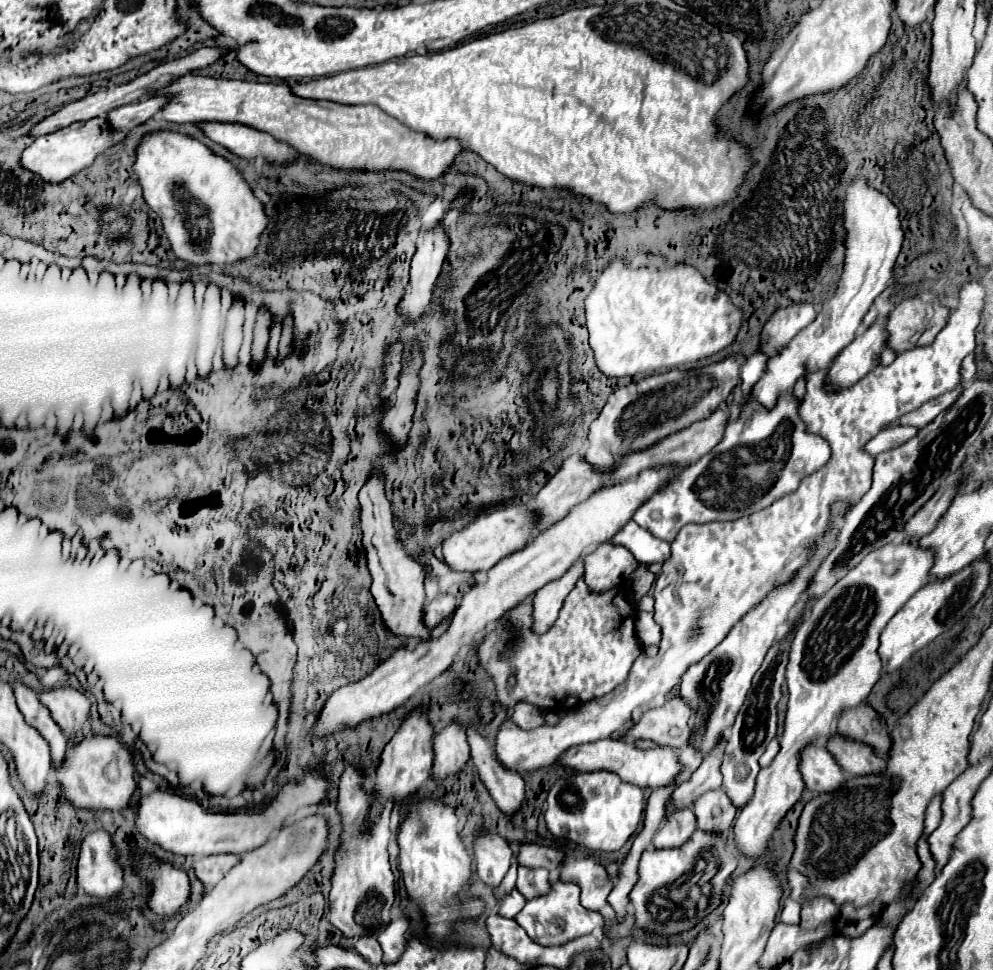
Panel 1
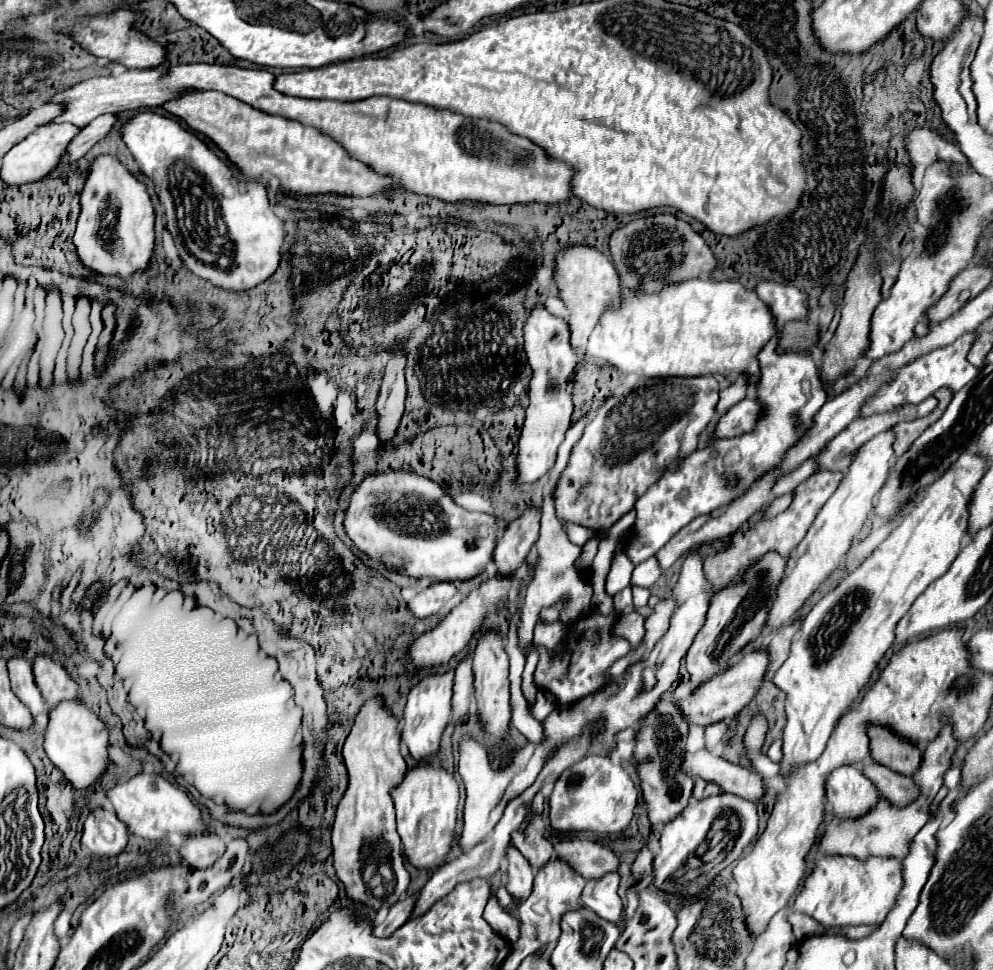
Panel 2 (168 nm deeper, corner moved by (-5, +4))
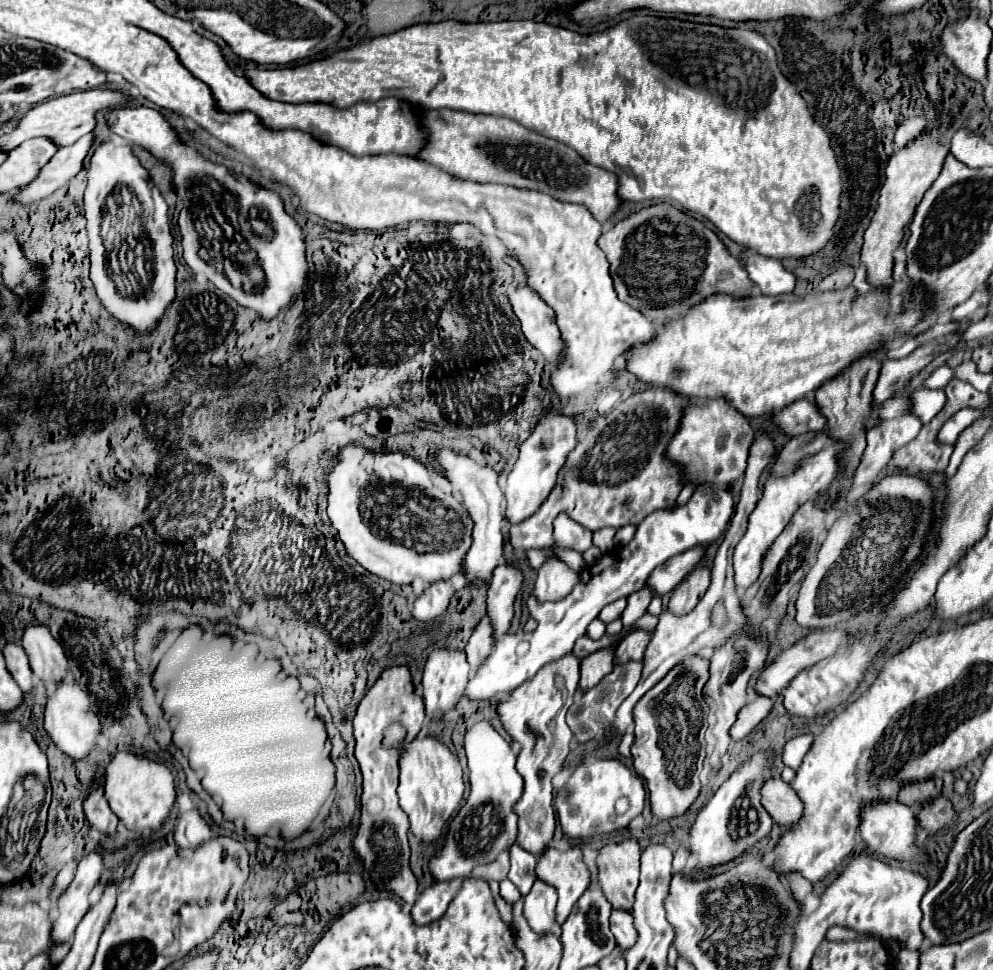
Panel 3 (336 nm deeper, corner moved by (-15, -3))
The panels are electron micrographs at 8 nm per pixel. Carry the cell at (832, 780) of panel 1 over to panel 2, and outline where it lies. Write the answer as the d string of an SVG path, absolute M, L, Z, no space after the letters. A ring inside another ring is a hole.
M839 766L825 780L825 798L837 818L857 818L869 812L879 794L871 780L855 766Z

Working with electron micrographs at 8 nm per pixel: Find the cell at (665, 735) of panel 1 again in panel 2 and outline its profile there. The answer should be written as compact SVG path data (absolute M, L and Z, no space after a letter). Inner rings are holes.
M765 648L747 652L739 660L739 664L735 664L729 670L725 670L725 674L719 674L717 678L711 678L709 682L703 682L687 698L677 700L679 710L685 714L685 722L697 724L697 726L709 726L713 722L721 722L725 718L731 718L733 714L743 710L749 704L749 700L755 696L757 688L761 686L761 676L763 676L765 668L767 668Z

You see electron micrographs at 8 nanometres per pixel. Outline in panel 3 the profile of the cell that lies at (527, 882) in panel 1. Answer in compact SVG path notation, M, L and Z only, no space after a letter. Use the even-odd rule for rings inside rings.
M567 655L555 663L545 665L531 681L507 693L507 697L501 699L497 705L497 715L505 731L511 735L513 741L521 745L517 753L517 771L523 775L525 793L515 805L515 813L519 815L517 843L537 857L549 845L555 831L551 777L557 771L561 771L563 761L569 753L569 741L573 733L565 723L565 715L573 703L577 683L579 683L579 661L577 657Z

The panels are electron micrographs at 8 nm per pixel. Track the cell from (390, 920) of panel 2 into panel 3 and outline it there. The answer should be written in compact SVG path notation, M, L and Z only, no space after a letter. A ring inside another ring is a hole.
M463 877L451 879L451 881L441 881L441 883L427 887L419 895L419 899L411 911L413 921L417 925L427 925L427 923L439 919L447 911L449 901L453 901L455 895L459 893L461 885L463 885Z

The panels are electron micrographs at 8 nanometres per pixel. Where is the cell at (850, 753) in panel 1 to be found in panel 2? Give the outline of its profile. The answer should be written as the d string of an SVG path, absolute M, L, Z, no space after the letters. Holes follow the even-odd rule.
M867 762L863 766L863 774L877 786L879 794L883 794L889 802L893 802L897 806L907 806L919 794L917 786L913 784L913 780L909 776L901 776L881 764Z

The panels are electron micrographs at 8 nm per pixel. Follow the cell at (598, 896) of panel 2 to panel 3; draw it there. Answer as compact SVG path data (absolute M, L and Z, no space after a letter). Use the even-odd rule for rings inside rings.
M613 909L613 913L611 913L611 933L615 935L617 949L621 953L629 951L637 941L637 931L633 927L633 917L627 911Z

